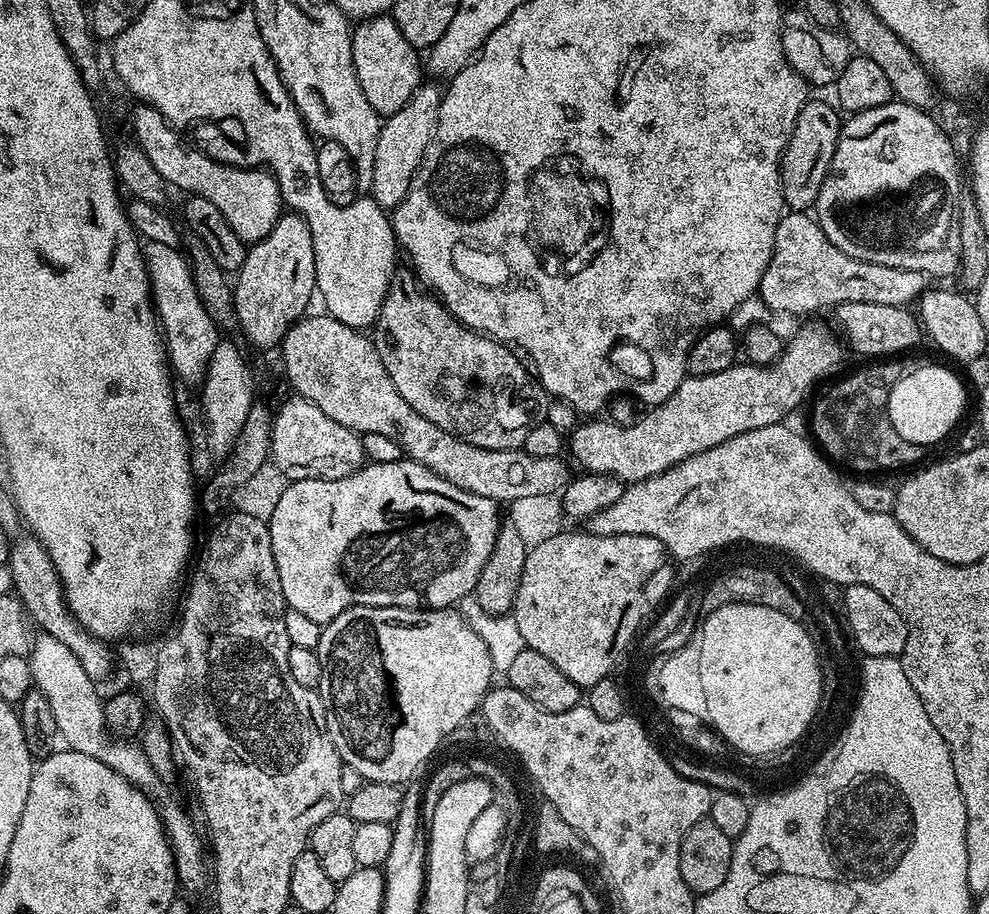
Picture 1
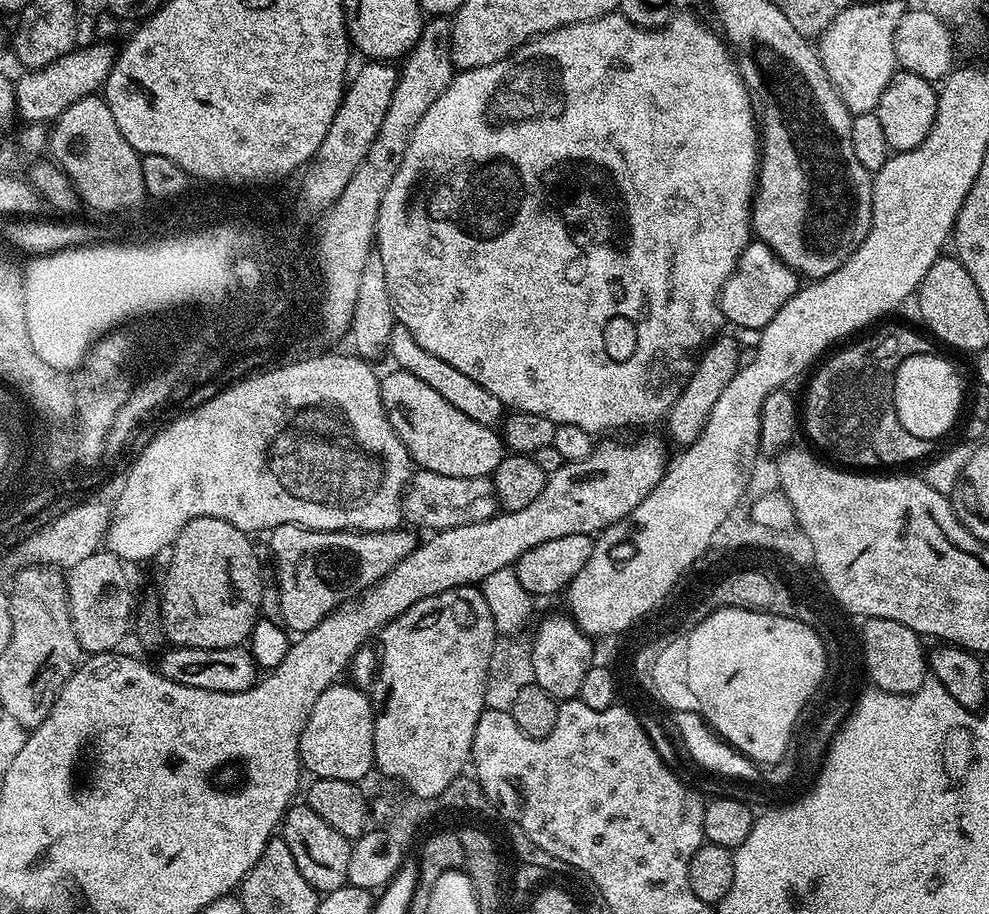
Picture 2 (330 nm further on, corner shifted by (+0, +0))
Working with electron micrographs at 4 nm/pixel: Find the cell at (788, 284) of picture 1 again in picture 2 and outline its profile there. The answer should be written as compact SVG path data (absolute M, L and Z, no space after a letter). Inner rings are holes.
M753 239L738 258L736 269L720 291L720 308L725 321L735 327L762 329L782 310L782 306L801 287L802 280L796 269L785 264L770 246Z

